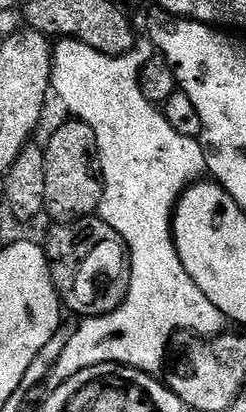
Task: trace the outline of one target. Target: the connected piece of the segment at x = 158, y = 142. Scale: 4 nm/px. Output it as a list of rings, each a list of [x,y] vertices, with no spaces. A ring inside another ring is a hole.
[[[63,38],[55,41],[52,46],[54,52],[54,72],[52,75],[52,90],[60,101],[66,105],[66,110],[71,119],[86,122],[88,128],[92,128],[92,132],[96,134],[97,150],[99,161],[100,177],[103,183],[101,203],[98,206],[97,213],[100,218],[105,220],[112,228],[116,228],[116,232],[120,232],[120,236],[126,242],[126,249],[130,251],[130,287],[126,293],[126,298],[122,301],[121,306],[117,306],[110,314],[105,314],[99,318],[83,318],[77,324],[78,327],[71,332],[70,336],[65,339],[63,351],[60,358],[56,360],[55,366],[50,369],[44,381],[44,390],[46,394],[56,392],[56,388],[60,388],[60,384],[64,384],[68,380],[72,380],[72,376],[76,376],[76,372],[84,372],[84,368],[92,368],[96,364],[120,364],[121,366],[131,366],[137,370],[142,370],[145,374],[157,375],[158,369],[162,365],[165,367],[166,349],[170,346],[170,337],[178,334],[181,330],[187,330],[190,336],[213,336],[223,333],[224,319],[221,312],[212,304],[212,300],[208,300],[208,296],[204,296],[204,292],[200,292],[200,288],[196,288],[196,284],[192,280],[192,276],[188,276],[188,272],[184,272],[184,268],[178,259],[176,252],[174,235],[173,235],[173,216],[175,204],[178,197],[194,182],[199,181],[206,173],[206,154],[203,152],[201,141],[197,138],[182,136],[168,124],[166,117],[162,114],[161,109],[155,103],[148,101],[144,96],[144,92],[140,92],[140,84],[138,83],[138,74],[144,68],[144,64],[148,64],[148,60],[155,57],[156,51],[149,41],[139,41],[126,54],[121,54],[115,58],[111,54],[101,54],[96,52],[96,48],[88,48],[88,44],[80,44],[80,40],[72,40],[71,38]]]

